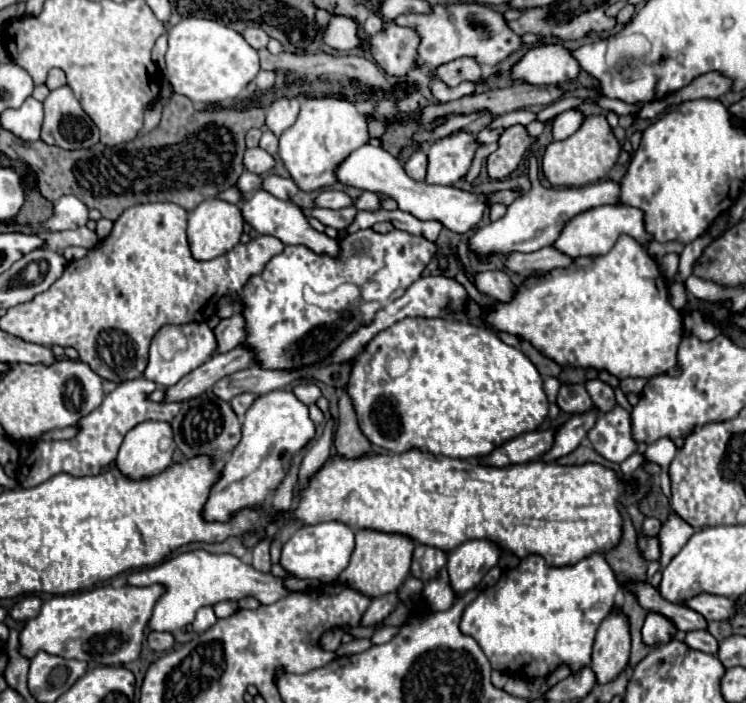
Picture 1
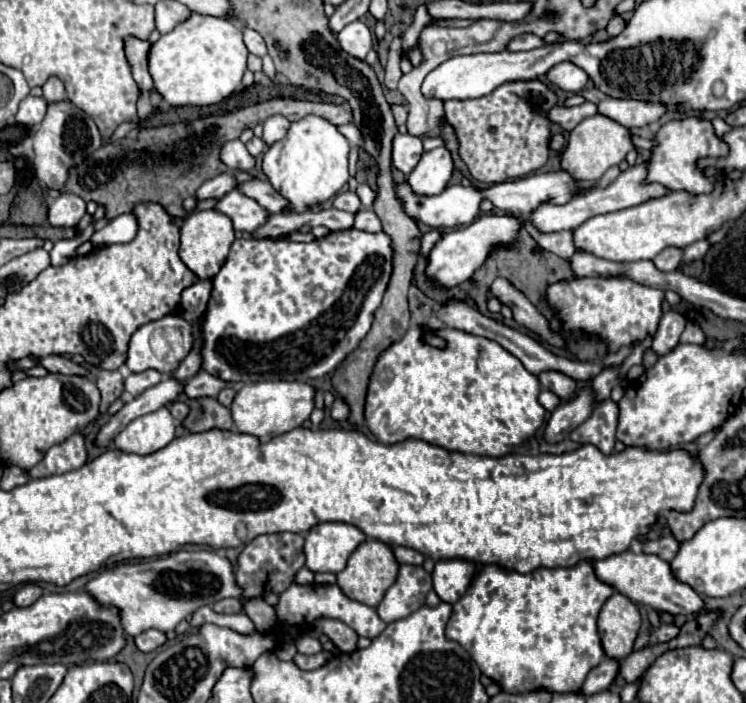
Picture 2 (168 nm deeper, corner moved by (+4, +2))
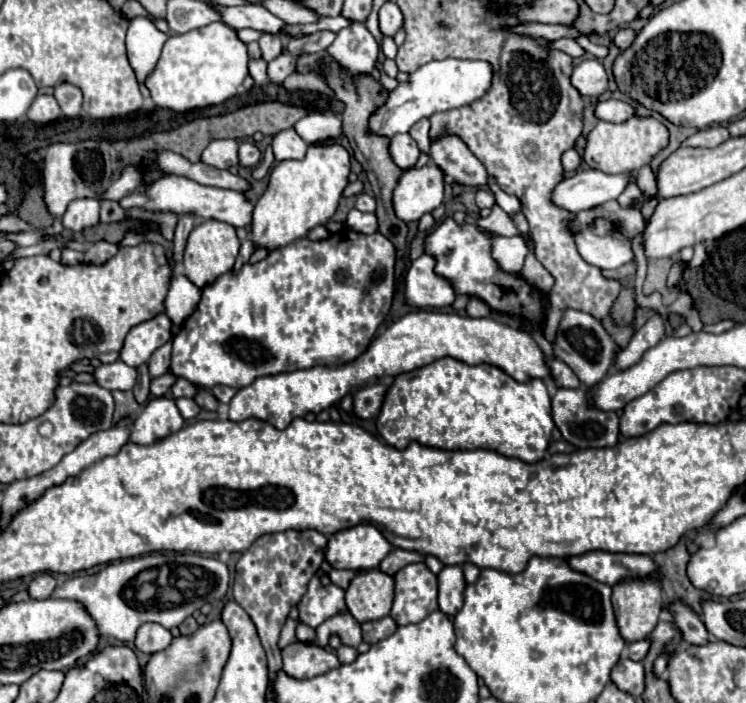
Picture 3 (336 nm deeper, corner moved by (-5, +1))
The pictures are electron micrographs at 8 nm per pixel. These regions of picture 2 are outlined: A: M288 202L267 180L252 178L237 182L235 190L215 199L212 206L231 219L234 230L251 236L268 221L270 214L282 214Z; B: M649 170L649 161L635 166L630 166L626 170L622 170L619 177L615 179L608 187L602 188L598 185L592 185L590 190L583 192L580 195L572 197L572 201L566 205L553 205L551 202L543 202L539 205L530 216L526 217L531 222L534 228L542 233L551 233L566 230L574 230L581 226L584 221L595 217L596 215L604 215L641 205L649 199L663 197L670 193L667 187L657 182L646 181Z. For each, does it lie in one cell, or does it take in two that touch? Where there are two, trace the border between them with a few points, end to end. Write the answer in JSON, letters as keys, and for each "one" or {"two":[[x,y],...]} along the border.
{"A":{"two":[[235,190],[256,200],[269,214]]},"B":"one"}

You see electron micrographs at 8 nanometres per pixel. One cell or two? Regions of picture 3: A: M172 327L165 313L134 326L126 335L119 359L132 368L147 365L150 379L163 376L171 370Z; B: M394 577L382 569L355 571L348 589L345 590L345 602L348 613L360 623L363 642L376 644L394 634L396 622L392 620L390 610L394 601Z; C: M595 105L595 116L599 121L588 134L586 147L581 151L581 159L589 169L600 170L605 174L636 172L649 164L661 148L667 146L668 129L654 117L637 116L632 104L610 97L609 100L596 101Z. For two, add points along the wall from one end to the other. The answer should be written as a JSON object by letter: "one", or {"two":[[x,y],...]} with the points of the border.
{"A":{"two":[[171,341],[161,345],[147,359],[147,364]]},"B":{"two":[[388,615],[374,619],[360,623]]},"C":{"two":[[636,116],[621,122],[599,120]]}}

